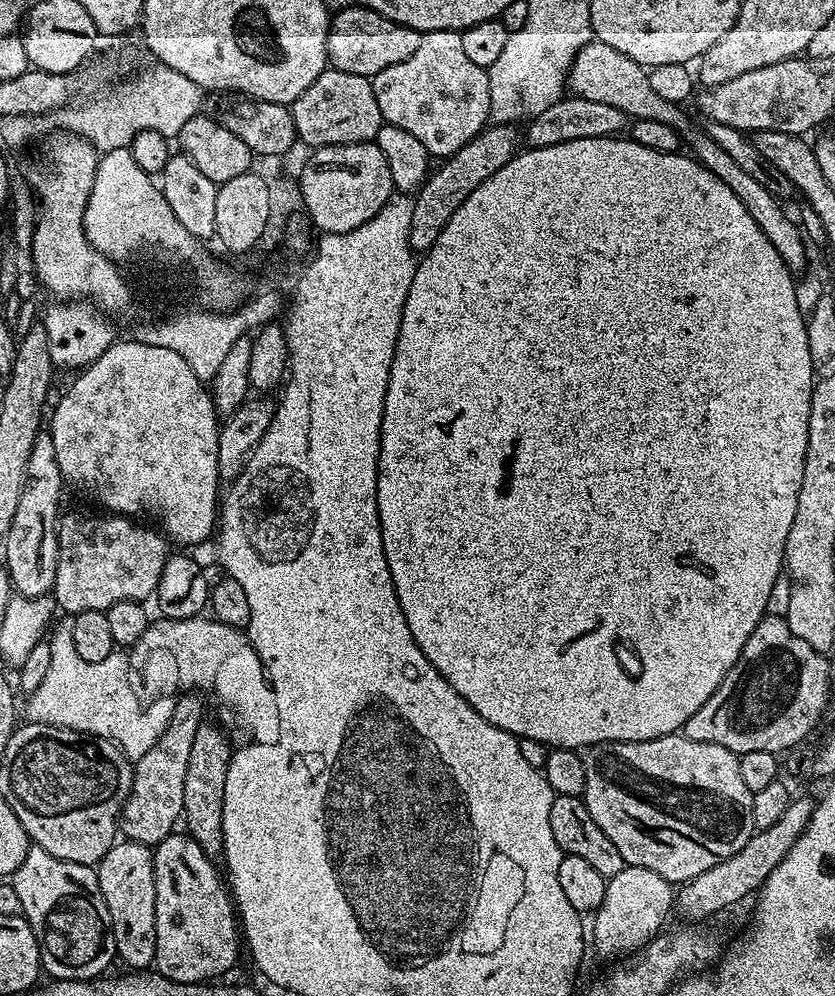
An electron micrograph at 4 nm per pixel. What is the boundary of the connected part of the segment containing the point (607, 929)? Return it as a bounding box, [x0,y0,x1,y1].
[590,867,675,958]

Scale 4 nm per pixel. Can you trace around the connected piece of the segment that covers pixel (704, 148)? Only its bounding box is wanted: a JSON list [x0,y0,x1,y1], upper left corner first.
[567,39,810,274]

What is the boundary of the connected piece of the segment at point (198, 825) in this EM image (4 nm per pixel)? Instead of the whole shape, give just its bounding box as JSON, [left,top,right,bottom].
[182,722,234,858]

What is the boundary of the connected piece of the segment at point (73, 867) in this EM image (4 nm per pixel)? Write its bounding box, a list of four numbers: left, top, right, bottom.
[10,846,117,980]

